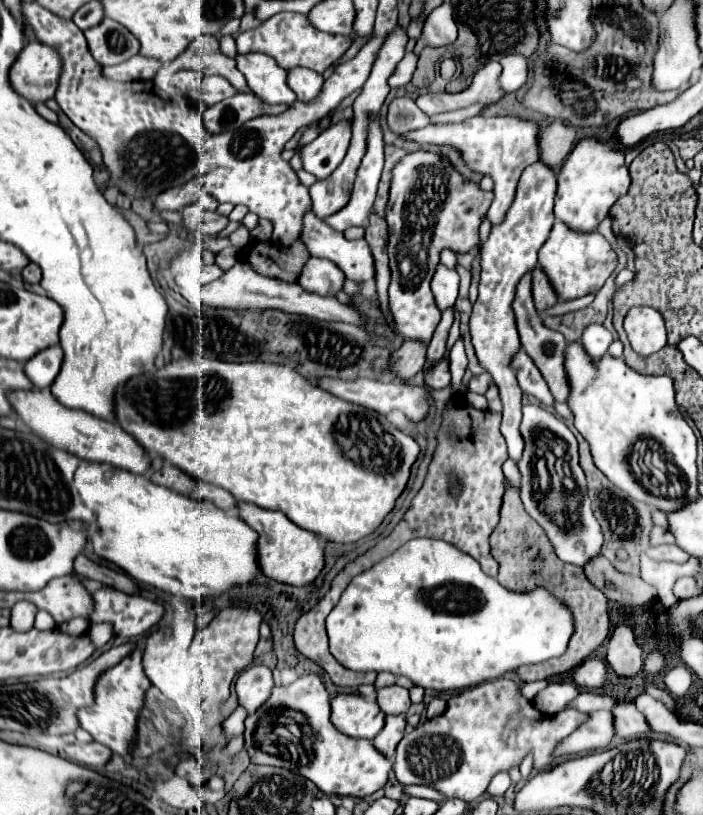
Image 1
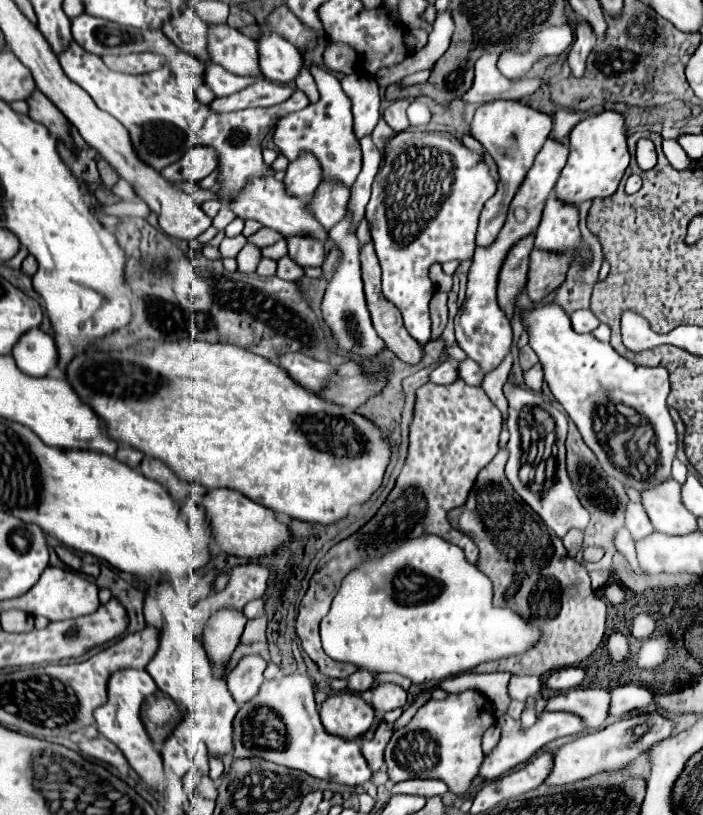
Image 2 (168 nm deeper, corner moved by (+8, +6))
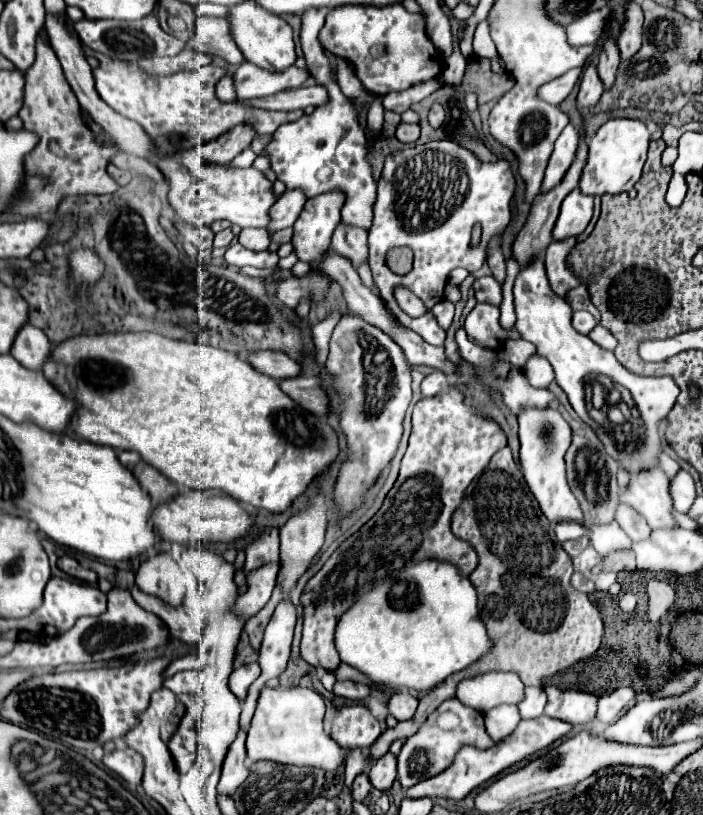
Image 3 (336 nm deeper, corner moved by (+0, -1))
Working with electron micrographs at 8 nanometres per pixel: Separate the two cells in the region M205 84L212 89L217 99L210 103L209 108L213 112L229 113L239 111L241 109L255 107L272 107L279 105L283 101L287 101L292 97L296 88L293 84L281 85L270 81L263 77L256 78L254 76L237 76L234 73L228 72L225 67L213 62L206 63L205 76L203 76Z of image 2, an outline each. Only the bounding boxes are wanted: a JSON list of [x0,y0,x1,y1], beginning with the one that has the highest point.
[[203,62,258,98],[209,77,295,113]]

